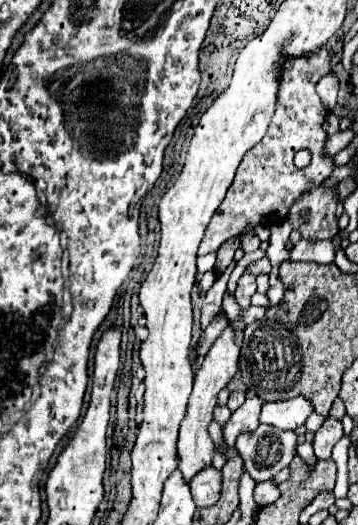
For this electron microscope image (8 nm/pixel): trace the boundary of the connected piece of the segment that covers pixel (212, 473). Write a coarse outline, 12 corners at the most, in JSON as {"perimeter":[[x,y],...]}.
{"perimeter":[[209,466],[191,480],[197,506],[213,506],[221,470]]}

